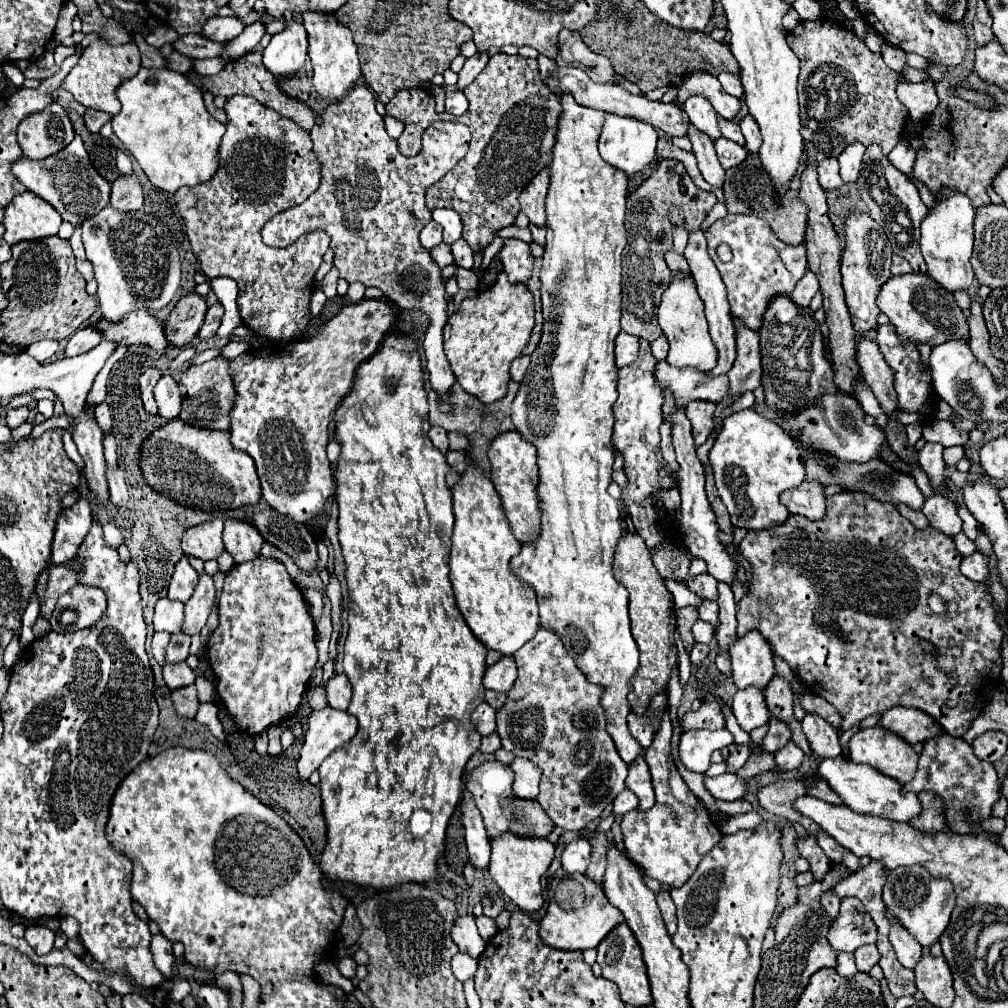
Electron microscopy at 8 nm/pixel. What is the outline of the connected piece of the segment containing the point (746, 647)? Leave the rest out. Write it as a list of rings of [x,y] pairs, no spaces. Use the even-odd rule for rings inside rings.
[[[749,632],[731,646],[731,662],[733,662],[733,680],[739,690],[755,686],[765,690],[771,678],[775,676],[773,652],[767,640],[757,632]]]

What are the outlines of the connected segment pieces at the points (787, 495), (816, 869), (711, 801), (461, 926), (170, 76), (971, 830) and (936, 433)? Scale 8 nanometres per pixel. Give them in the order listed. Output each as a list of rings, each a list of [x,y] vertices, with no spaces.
[[[803,482],[797,488],[791,488],[781,494],[781,504],[791,514],[801,514],[811,520],[819,520],[825,516],[825,498],[823,486],[819,482]]]
[[[805,836],[805,838],[797,838],[797,850],[799,854],[809,862],[809,872],[813,874],[813,878],[819,882],[823,880],[823,876],[829,872],[831,868],[831,860],[827,858],[827,854],[823,852],[823,848],[817,844],[815,836]]]
[[[674,761],[678,769],[679,774],[684,779],[689,789],[695,794],[695,796],[703,802],[707,810],[716,817],[721,817],[721,812],[716,806],[715,799],[705,789],[703,784],[704,774],[693,773],[687,770],[681,761]]]
[[[473,914],[457,918],[457,922],[453,926],[453,932],[451,932],[451,938],[457,944],[459,951],[469,954],[474,959],[479,958],[486,946],[486,942],[477,932]]]
[[[141,68],[135,78],[127,78],[119,84],[117,98],[123,108],[111,118],[113,132],[139,162],[141,170],[147,174],[153,186],[167,192],[177,192],[181,186],[197,186],[207,182],[215,174],[217,148],[225,134],[225,126],[207,112],[203,104],[203,92],[191,80],[187,80],[187,76],[167,68]]]
[[[947,732],[923,742],[923,752],[919,756],[919,766],[915,778],[907,782],[903,792],[935,792],[945,804],[945,824],[953,834],[981,834],[981,822],[993,816],[991,808],[1001,798],[1001,784],[991,762],[975,756],[973,746],[963,738],[955,738]]]
[[[935,420],[927,428],[923,428],[923,438],[927,442],[939,442],[945,448],[949,448],[949,446],[963,446],[969,436],[967,432],[955,430],[949,420]]]

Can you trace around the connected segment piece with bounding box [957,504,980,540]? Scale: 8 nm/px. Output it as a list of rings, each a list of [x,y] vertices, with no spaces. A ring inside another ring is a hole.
[[[957,504],[957,508],[959,508],[959,516],[963,520],[963,532],[965,532],[965,536],[971,538],[971,540],[975,540],[980,533],[979,523],[969,514],[969,510],[963,504]]]

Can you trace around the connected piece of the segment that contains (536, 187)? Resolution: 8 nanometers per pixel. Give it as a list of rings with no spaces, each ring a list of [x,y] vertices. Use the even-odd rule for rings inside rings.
[[[543,168],[519,194],[521,212],[535,226],[545,226],[545,196],[549,188],[549,168]]]

